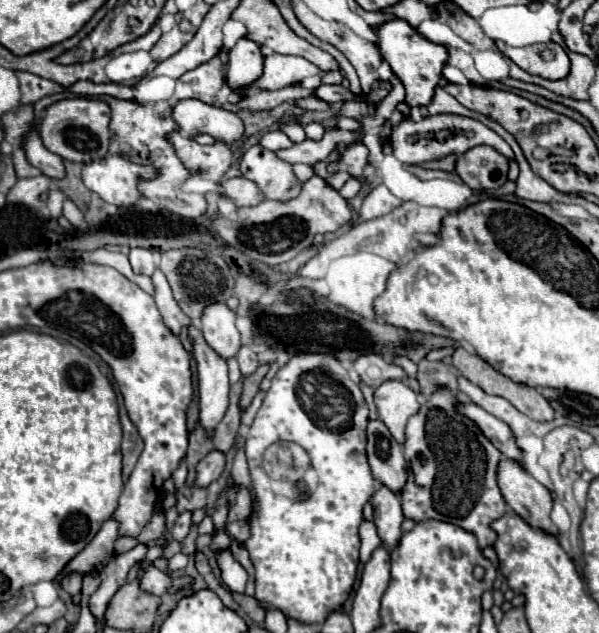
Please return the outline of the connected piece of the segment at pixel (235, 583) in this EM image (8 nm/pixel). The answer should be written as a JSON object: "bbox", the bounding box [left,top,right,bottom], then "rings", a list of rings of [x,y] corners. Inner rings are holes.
{"bbox":[216,548,248,592],"rings":[[[230,548],[218,550],[216,562],[218,562],[218,568],[222,572],[222,582],[228,586],[228,590],[230,592],[244,592],[246,582],[248,582],[248,574],[242,568],[242,564],[232,556]]]}

